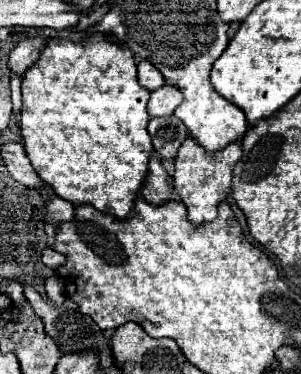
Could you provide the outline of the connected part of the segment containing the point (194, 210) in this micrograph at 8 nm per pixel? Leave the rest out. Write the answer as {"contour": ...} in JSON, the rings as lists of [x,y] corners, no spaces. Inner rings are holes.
{"contour":[[[190,136],[184,140],[182,148],[176,156],[176,172],[174,172],[174,188],[188,210],[188,220],[194,226],[212,222],[218,212],[218,204],[230,198],[232,194],[232,168],[242,158],[242,144],[228,144],[224,152],[216,156],[206,156],[206,152],[196,144]]]}

